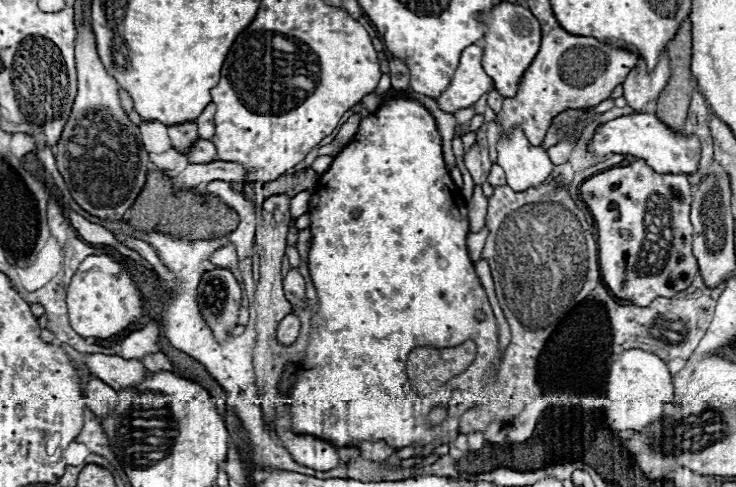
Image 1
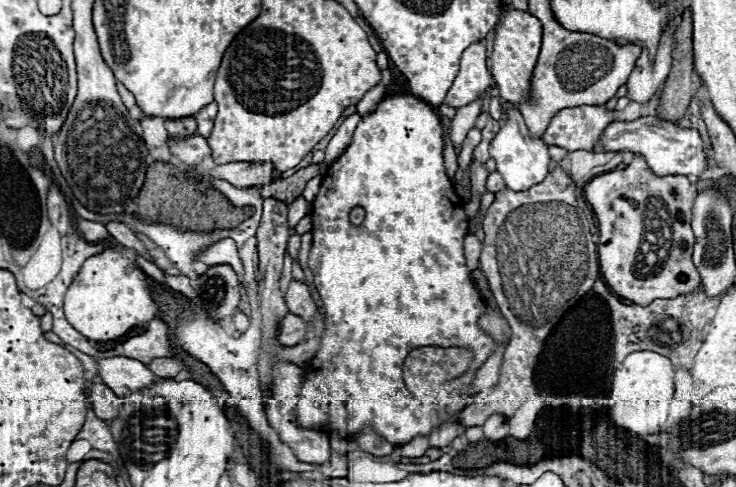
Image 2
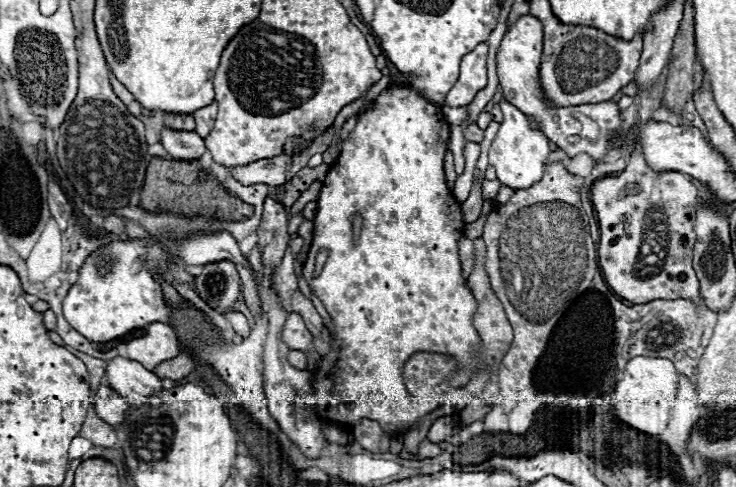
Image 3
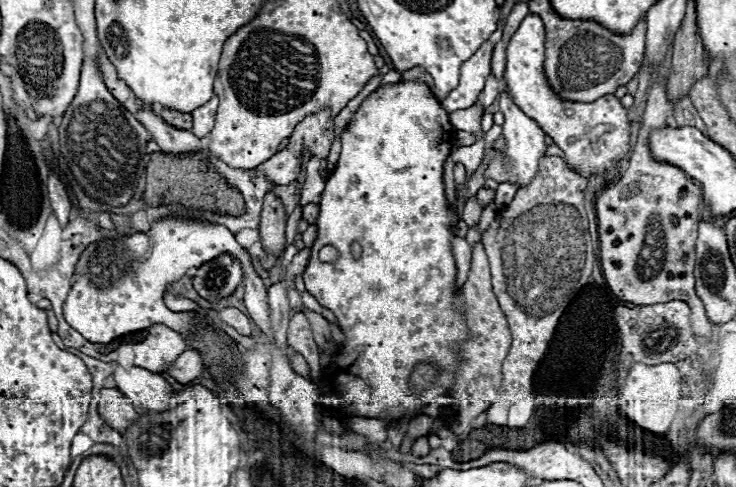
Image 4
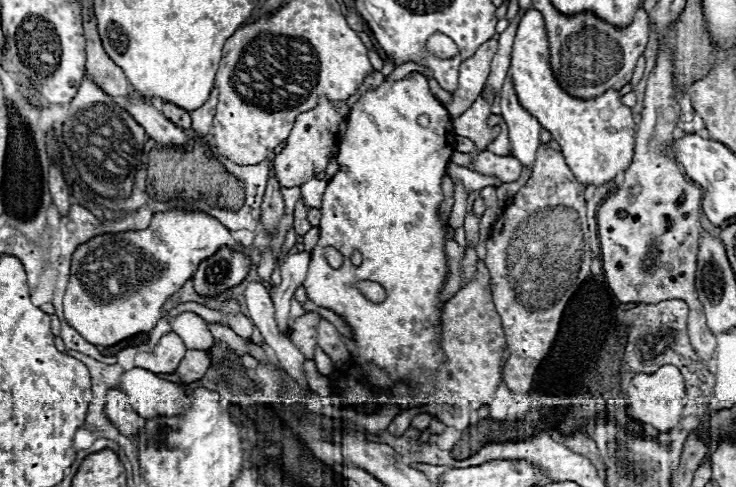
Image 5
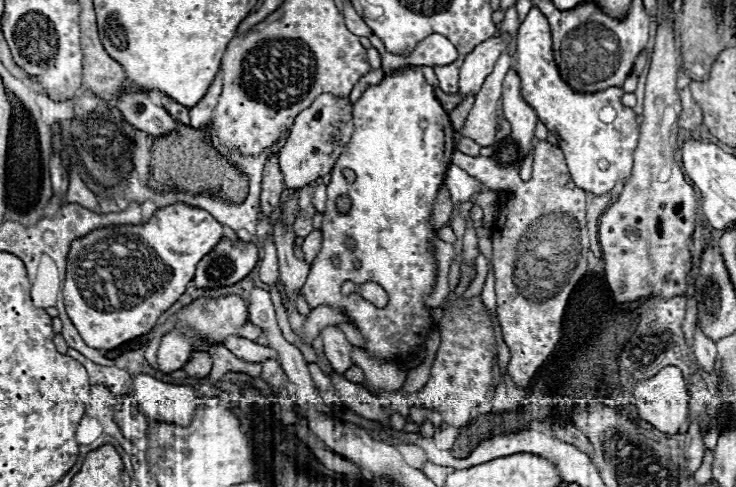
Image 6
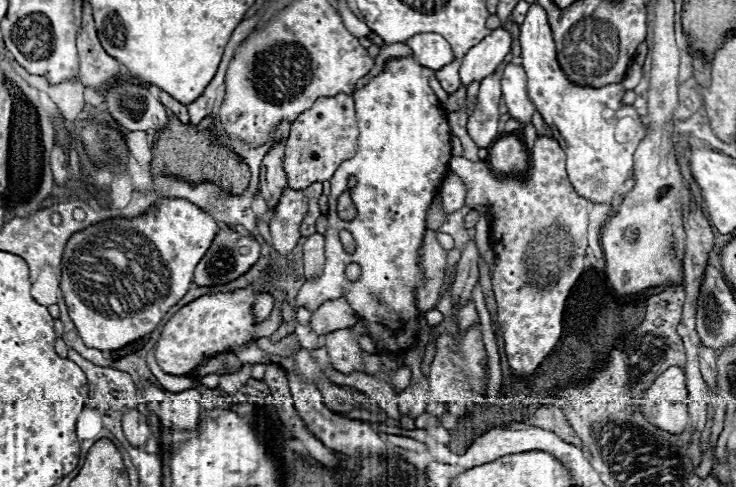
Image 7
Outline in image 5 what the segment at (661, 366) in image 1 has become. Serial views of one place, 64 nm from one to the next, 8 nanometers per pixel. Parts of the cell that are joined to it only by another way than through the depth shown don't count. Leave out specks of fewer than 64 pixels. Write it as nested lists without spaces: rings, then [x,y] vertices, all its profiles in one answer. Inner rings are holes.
[[[672,364],[662,366],[654,374],[636,374],[628,386],[628,412],[644,422],[654,426],[658,432],[670,432],[682,420],[682,410],[686,406],[686,388],[680,370]]]

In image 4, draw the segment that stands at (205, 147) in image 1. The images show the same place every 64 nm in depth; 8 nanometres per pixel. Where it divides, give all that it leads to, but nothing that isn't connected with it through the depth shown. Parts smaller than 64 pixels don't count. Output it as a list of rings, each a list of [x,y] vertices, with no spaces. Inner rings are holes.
[[[138,108],[138,112],[134,116],[152,134],[154,142],[160,146],[162,152],[188,154],[188,152],[202,150],[200,138],[196,138],[188,130],[178,130],[178,128],[172,128],[170,124],[164,124],[164,120],[160,120],[160,116],[156,116],[150,108]]]

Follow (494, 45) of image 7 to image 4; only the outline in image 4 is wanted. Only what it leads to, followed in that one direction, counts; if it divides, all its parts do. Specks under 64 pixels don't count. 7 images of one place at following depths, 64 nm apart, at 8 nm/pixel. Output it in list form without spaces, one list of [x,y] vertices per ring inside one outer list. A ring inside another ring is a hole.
[[[488,40],[476,50],[474,56],[470,56],[462,64],[462,68],[460,68],[460,84],[448,94],[448,98],[442,100],[442,106],[448,112],[470,108],[476,102],[478,94],[484,88],[486,78],[490,76],[492,50],[494,50],[494,44]]]

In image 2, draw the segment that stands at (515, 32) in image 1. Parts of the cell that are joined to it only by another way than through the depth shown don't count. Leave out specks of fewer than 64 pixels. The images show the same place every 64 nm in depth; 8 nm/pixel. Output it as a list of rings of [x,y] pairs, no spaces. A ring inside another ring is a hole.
[[[508,10],[504,14],[496,32],[494,52],[490,56],[490,72],[494,76],[496,88],[500,90],[500,96],[506,102],[524,104],[528,100],[532,72],[540,54],[540,44],[542,44],[542,24],[538,18],[522,10]]]

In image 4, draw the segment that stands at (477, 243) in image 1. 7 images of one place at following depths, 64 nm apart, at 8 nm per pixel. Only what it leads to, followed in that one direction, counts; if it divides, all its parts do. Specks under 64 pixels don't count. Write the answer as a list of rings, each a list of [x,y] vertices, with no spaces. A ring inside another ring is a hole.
[[[454,238],[452,240],[452,254],[454,254],[454,262],[456,262],[456,290],[458,290],[464,284],[464,280],[468,278],[468,270],[470,270],[468,242],[462,238]]]

